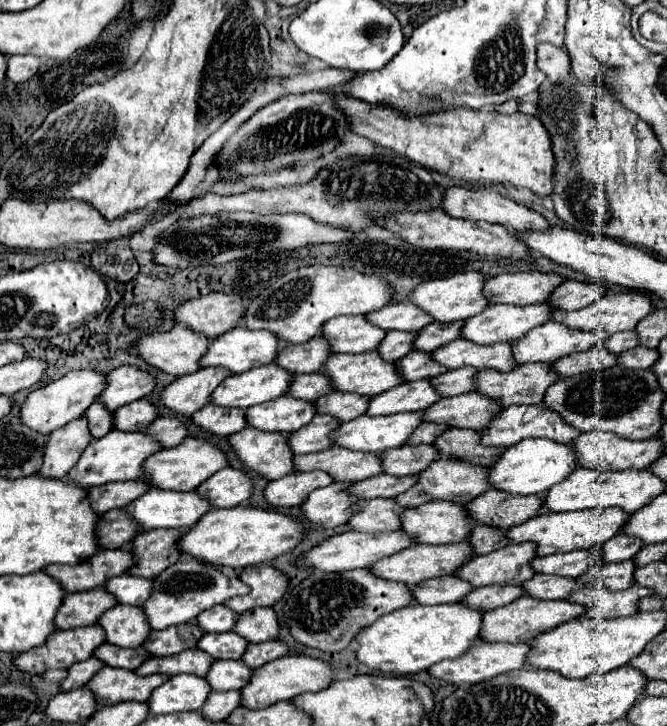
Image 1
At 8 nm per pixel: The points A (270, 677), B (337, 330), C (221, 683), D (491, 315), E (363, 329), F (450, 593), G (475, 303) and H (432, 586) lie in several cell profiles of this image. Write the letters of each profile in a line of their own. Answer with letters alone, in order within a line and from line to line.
A
B E
C
D
F H
G

